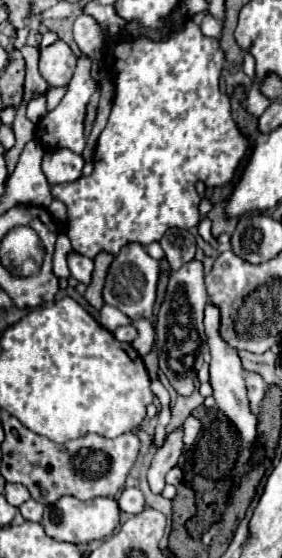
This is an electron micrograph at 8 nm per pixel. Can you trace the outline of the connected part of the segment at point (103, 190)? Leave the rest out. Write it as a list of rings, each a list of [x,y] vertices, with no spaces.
[[[189,19],[183,27],[171,31],[169,41],[165,43],[153,43],[149,39],[135,39],[133,43],[123,43],[121,39],[107,39],[105,41],[105,69],[109,73],[113,73],[115,77],[115,99],[113,99],[113,109],[107,121],[107,127],[101,131],[99,139],[97,139],[97,149],[95,149],[95,159],[93,159],[93,173],[89,177],[79,177],[77,181],[71,183],[61,183],[61,185],[53,185],[51,193],[55,199],[63,201],[67,205],[67,213],[69,213],[69,239],[73,249],[79,255],[85,255],[89,259],[95,259],[101,251],[105,253],[113,253],[117,255],[125,245],[129,243],[139,243],[143,247],[147,247],[153,241],[159,241],[163,237],[163,233],[167,229],[179,227],[179,229],[193,229],[199,223],[199,195],[197,195],[197,181],[203,181],[207,187],[221,187],[221,185],[229,185],[243,161],[243,157],[247,155],[249,149],[249,137],[241,133],[241,129],[237,127],[237,123],[231,119],[231,105],[229,105],[229,95],[219,91],[219,75],[223,69],[223,49],[219,45],[219,39],[211,39],[205,37],[201,33],[201,29]]]

